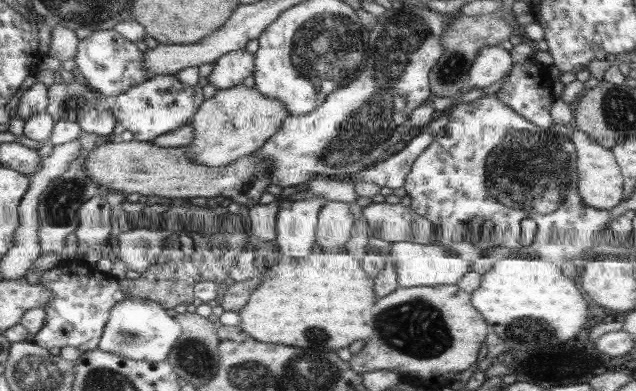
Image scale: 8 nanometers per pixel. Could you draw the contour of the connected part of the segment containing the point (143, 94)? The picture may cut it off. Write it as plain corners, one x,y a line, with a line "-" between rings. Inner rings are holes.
155,75
115,96
109,111
125,130
131,132
133,140
150,142
157,135
190,124
203,100
199,85
183,85
179,83
179,76

